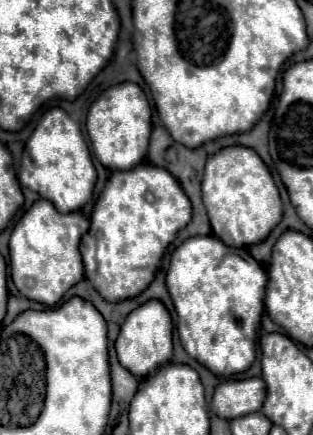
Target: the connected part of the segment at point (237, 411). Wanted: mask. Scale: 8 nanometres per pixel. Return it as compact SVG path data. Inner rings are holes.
M261 377L229 379L215 387L211 411L221 419L241 417L259 411L265 399L265 381Z

